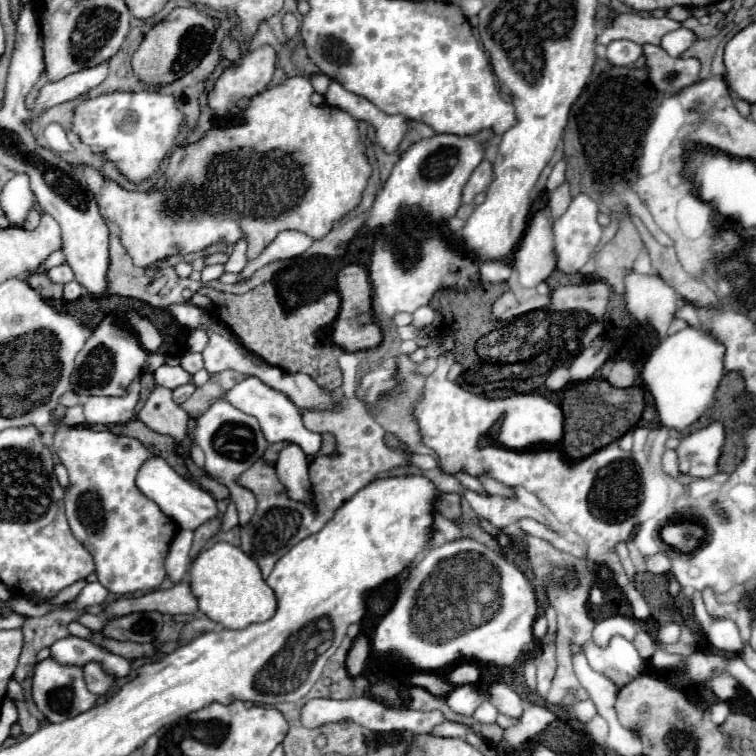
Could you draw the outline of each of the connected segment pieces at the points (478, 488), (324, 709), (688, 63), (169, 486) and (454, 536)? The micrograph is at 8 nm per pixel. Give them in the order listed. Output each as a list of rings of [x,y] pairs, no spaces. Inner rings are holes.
[[[458,472],[456,474],[456,478],[464,484],[464,486],[468,486],[470,490],[474,490],[474,492],[480,492],[480,494],[484,494],[484,488],[482,488],[482,484],[474,478],[474,476],[470,476],[470,474],[464,474],[464,472]]]
[[[310,698],[300,710],[300,720],[306,728],[320,728],[324,724],[336,724],[344,720],[352,720],[368,730],[374,732],[392,732],[392,730],[410,730],[414,734],[426,734],[436,724],[444,722],[440,712],[418,712],[418,710],[390,710],[390,706],[382,706],[382,702],[374,702],[372,698],[350,698],[350,700],[336,700],[336,698]]]
[[[644,44],[648,80],[666,96],[680,94],[684,88],[700,82],[698,58],[672,58],[660,46]]]
[[[154,456],[150,458],[150,462],[146,462],[146,466],[142,466],[142,472],[138,472],[138,488],[142,490],[142,494],[146,494],[150,500],[154,500],[160,510],[170,516],[174,522],[180,524],[180,528],[188,528],[188,530],[196,530],[198,526],[220,518],[220,512],[216,508],[216,500],[202,490],[198,484],[194,484],[192,480],[182,478],[164,458]]]
[[[436,512],[436,528],[444,534],[444,538],[448,540],[448,542],[452,542],[452,540],[458,540],[458,538],[464,538],[464,534],[462,534],[462,530],[454,524],[454,522],[450,522],[450,520],[446,520],[444,516],[440,516],[438,512]]]

